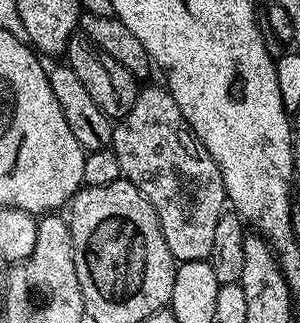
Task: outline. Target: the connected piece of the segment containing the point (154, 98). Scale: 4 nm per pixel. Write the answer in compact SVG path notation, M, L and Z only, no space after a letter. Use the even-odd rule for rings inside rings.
M144 87L140 91L137 102L133 106L133 110L129 110L129 114L125 114L122 120L118 121L111 129L111 151L117 154L117 162L121 162L121 170L123 171L122 179L128 180L133 186L137 186L137 190L141 190L141 194L153 206L153 210L157 214L157 218L161 222L161 230L165 234L165 242L169 246L169 250L173 254L176 262L184 260L206 260L210 261L211 251L213 250L213 237L217 231L217 218L221 211L221 207L227 200L227 191L223 185L223 175L221 170L213 162L213 158L209 154L209 150L205 150L205 146L195 137L195 131L191 128L191 124L183 117L181 110L177 106L177 102L167 91L166 87L159 88Z

